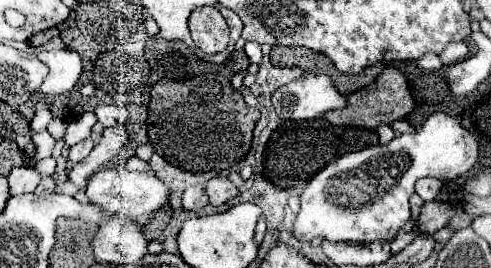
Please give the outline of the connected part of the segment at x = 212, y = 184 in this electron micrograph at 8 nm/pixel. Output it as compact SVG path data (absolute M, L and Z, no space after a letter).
M212 177L206 181L206 195L210 205L224 205L238 195L238 189L226 177Z

